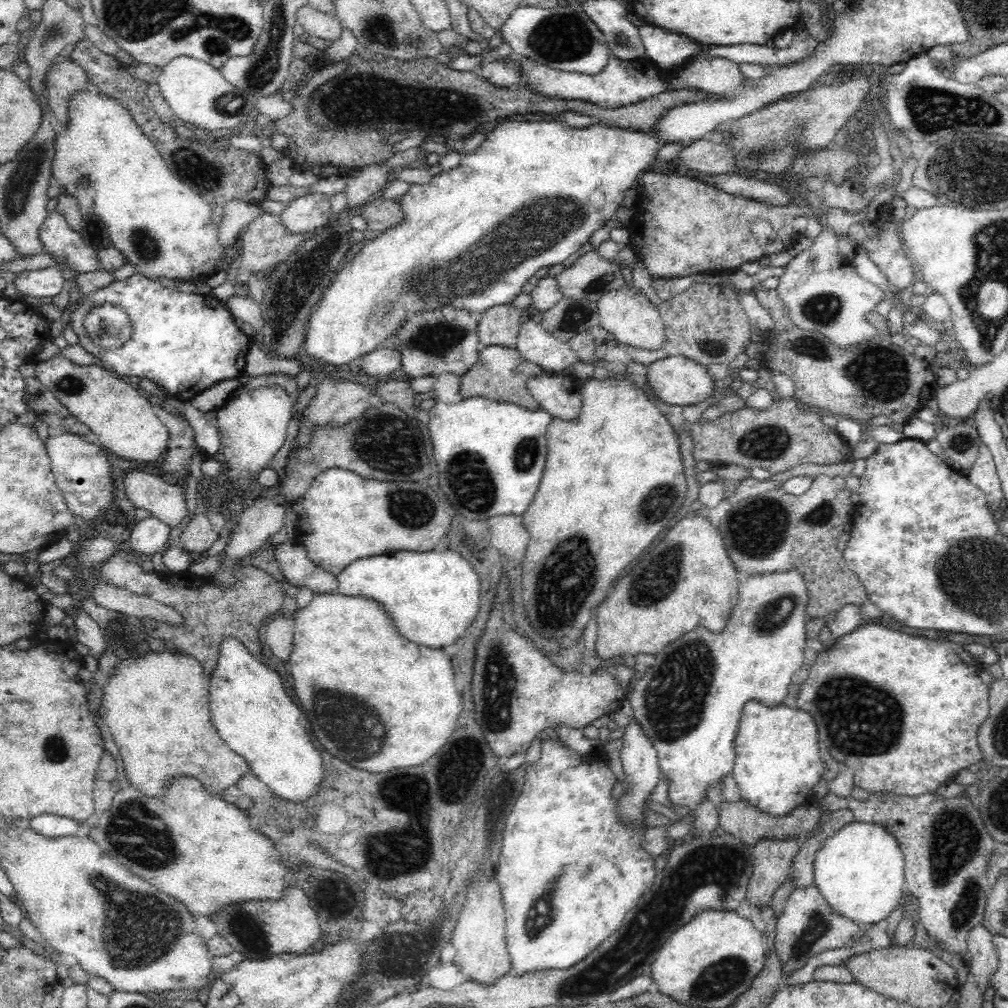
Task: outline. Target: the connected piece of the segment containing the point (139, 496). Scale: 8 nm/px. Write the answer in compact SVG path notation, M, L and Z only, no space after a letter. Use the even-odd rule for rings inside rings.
M128 472L124 476L124 494L135 508L144 508L174 528L187 514L185 491L169 484L154 472Z

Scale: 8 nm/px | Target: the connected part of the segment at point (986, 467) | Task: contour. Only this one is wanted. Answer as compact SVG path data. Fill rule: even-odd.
M985 444L979 448L978 458L966 471L966 477L986 495L989 511L996 512L1004 497L993 454Z

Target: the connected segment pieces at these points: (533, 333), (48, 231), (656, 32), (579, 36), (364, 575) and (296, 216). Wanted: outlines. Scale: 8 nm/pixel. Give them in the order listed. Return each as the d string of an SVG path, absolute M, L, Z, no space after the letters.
M525 320L516 338L516 350L526 361L538 364L545 371L562 373L577 361L577 355L567 342L548 334L542 325Z
M49 212L40 226L39 239L48 253L58 259L65 258L66 264L75 272L87 273L100 269L97 251L84 242L80 233L71 230L58 212Z
M646 23L639 28L639 35L647 61L652 60L663 72L681 68L705 48L694 39Z
M523 6L514 10L499 29L502 39L512 47L515 57L528 57L554 70L594 76L607 66L611 54L602 31L584 8Z
M398 551L392 555L375 555L362 558L346 566L337 575L338 593L344 596L362 596L374 599L394 623L396 632L410 642L443 649L457 639L466 638L466 628L474 622L479 612L481 598L480 578L468 560L457 551Z
M320 193L295 198L280 213L283 227L292 234L314 232L333 222L330 199Z

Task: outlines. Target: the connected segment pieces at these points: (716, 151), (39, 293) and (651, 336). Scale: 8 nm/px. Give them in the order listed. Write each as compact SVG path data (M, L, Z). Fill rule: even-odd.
M696 140L684 148L677 156L679 168L691 170L698 174L725 174L732 173L735 168L735 158L732 149L726 144L714 144L708 140Z
M54 265L38 270L23 270L15 273L15 276L14 284L21 296L53 297L60 294L63 287L67 287L67 281L62 276L62 270Z
M626 284L619 289L611 290L608 294L603 294L600 300L597 300L597 309L599 325L614 335L618 342L644 350L658 350L667 340L659 310L632 284Z

